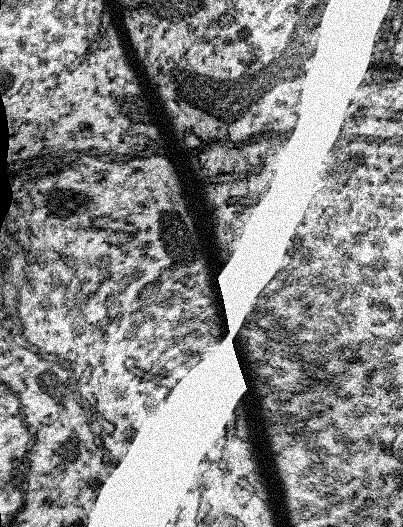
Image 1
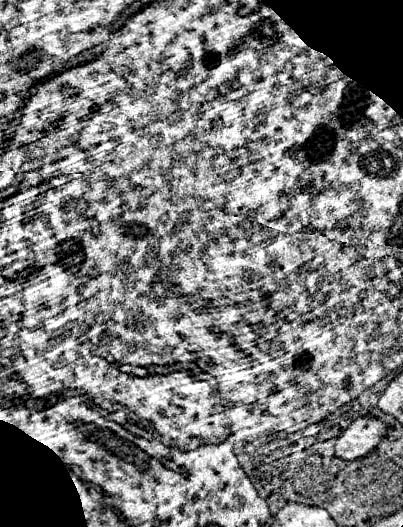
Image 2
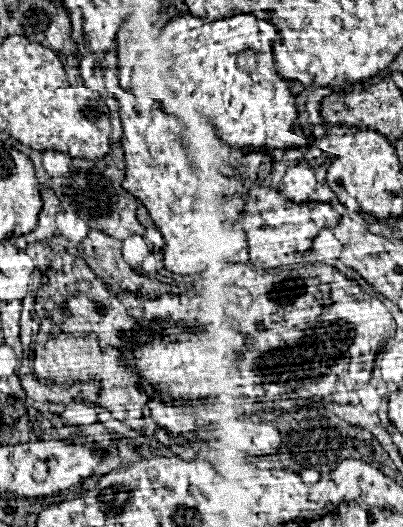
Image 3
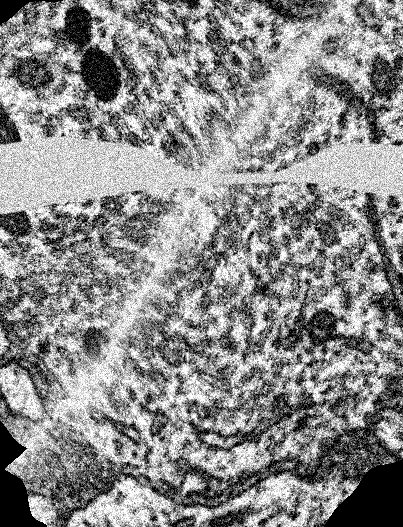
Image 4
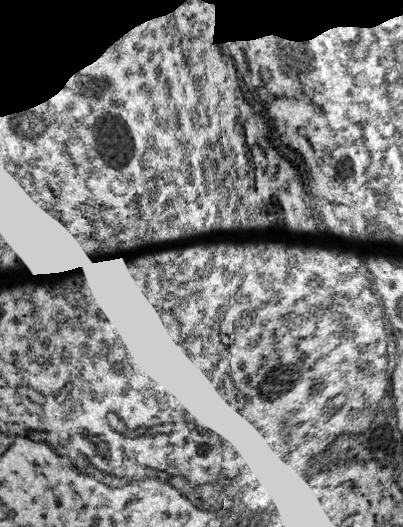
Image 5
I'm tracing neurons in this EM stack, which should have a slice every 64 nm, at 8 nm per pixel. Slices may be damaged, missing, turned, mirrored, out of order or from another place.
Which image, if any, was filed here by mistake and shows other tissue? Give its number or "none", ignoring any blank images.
3

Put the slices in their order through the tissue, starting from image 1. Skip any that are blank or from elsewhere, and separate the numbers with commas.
1, 2, 4, 5

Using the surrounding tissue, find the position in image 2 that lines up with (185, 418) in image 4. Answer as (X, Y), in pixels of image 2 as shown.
(181, 365)

